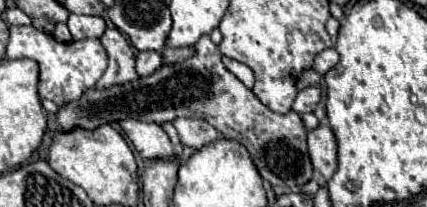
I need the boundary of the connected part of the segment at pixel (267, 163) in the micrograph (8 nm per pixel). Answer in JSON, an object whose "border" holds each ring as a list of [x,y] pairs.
{"border":[[[202,36],[196,42],[196,56],[184,62],[160,66],[148,78],[138,78],[104,90],[86,90],[82,98],[60,106],[56,124],[60,132],[70,132],[76,128],[94,130],[98,126],[126,118],[162,124],[180,116],[204,118],[224,138],[242,142],[250,152],[260,176],[272,186],[288,186],[290,190],[300,190],[312,178],[314,170],[306,148],[306,128],[300,116],[292,110],[284,116],[268,110],[252,90],[248,90],[232,72],[224,68],[218,46],[210,40],[210,36]]]}

